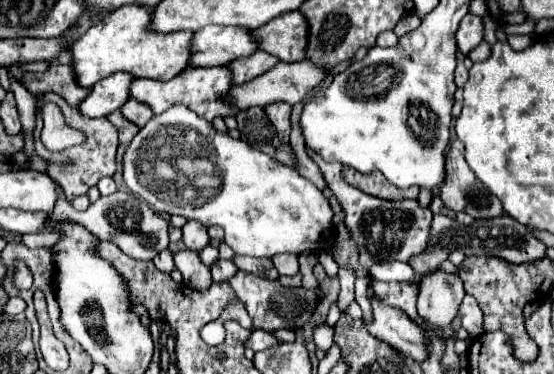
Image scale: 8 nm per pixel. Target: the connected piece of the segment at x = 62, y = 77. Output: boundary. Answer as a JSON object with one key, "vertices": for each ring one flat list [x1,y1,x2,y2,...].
{"vertices":[[54,62,46,72,24,74,22,84,32,94,44,94,46,90,52,90,60,94,70,106,78,106,78,102,82,102,84,96,90,94,92,88,80,88,80,84,76,82,76,74,72,72,74,68,70,64]]}

